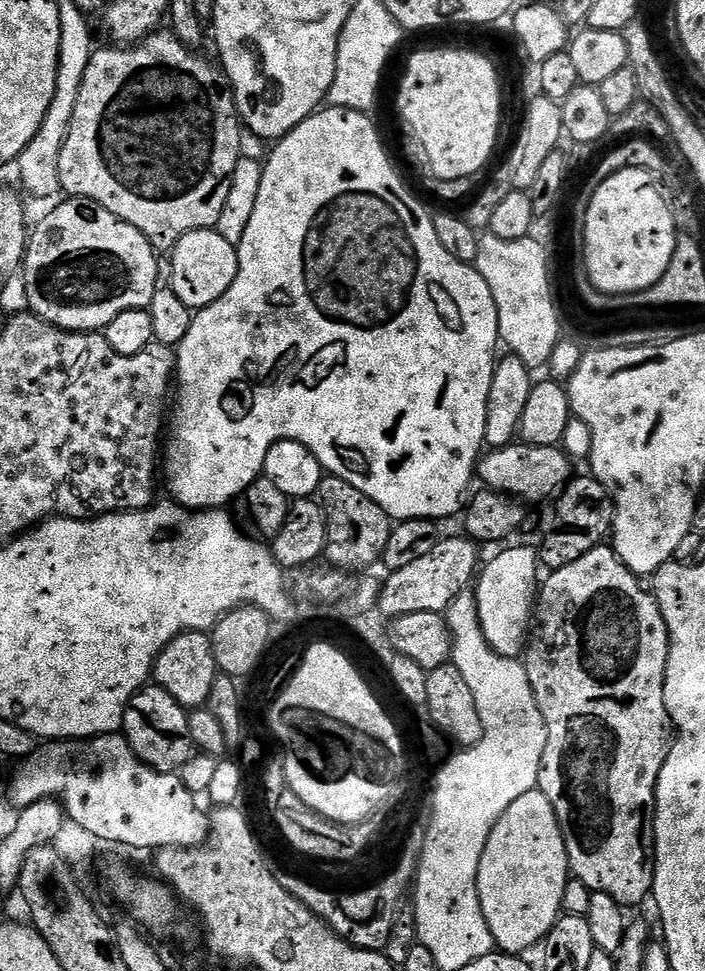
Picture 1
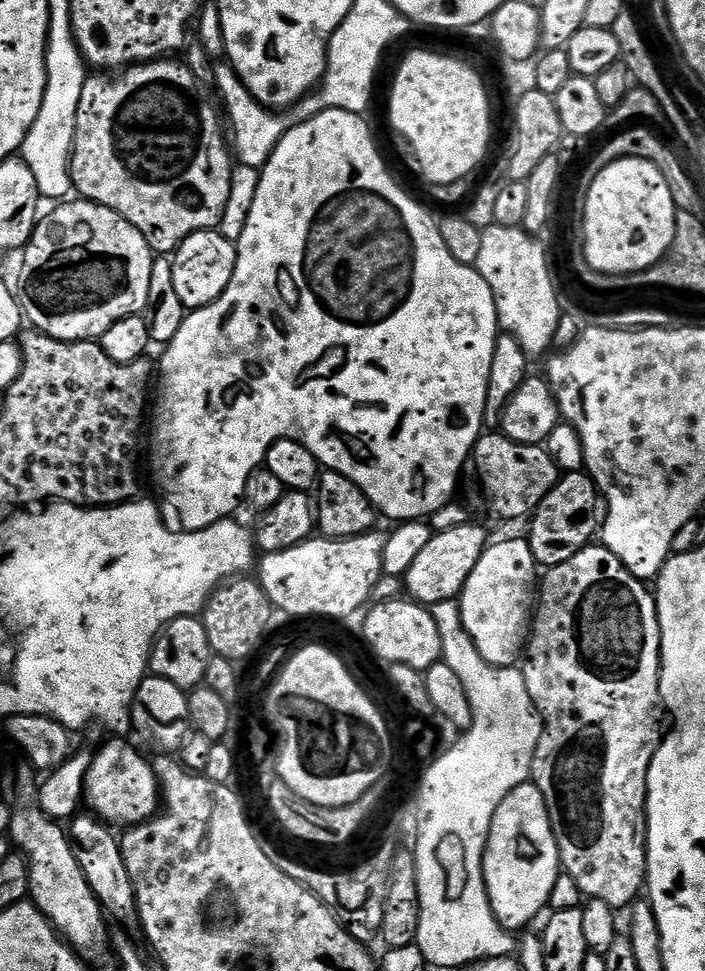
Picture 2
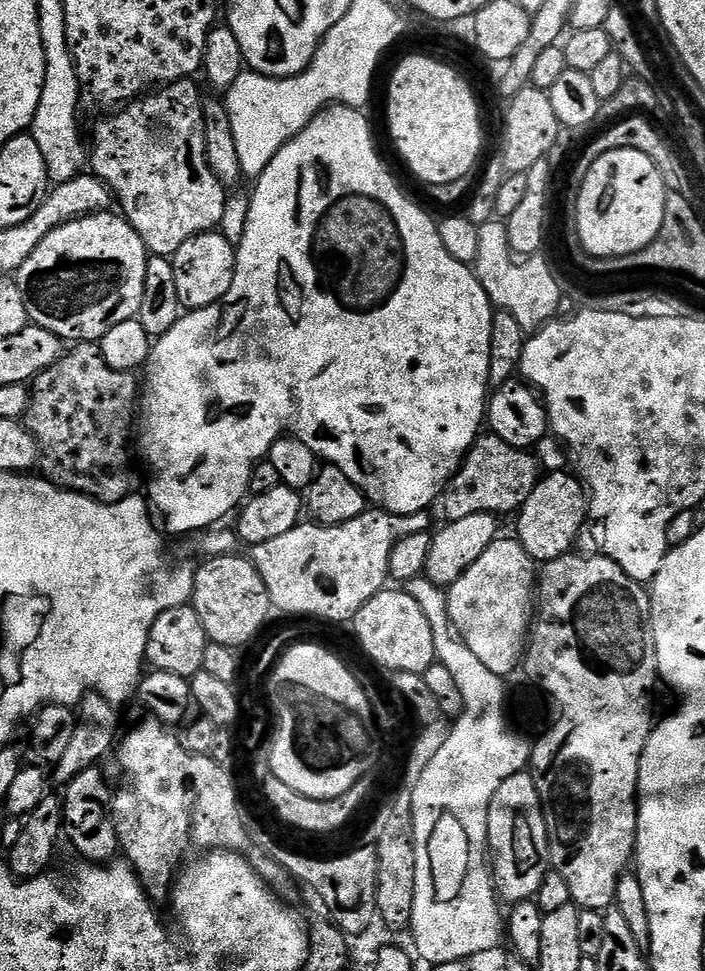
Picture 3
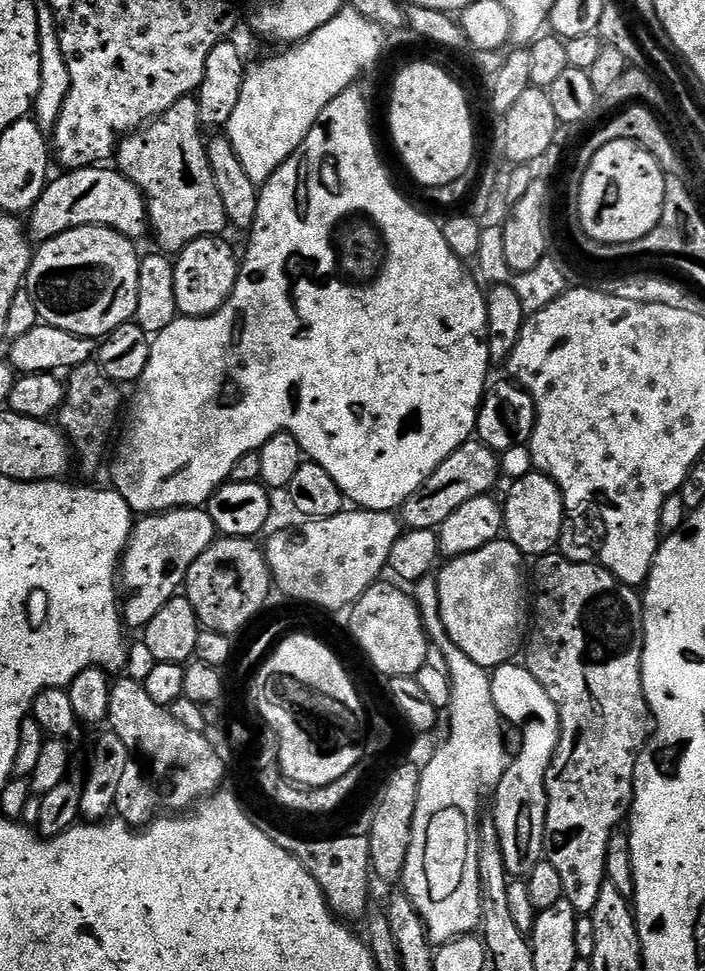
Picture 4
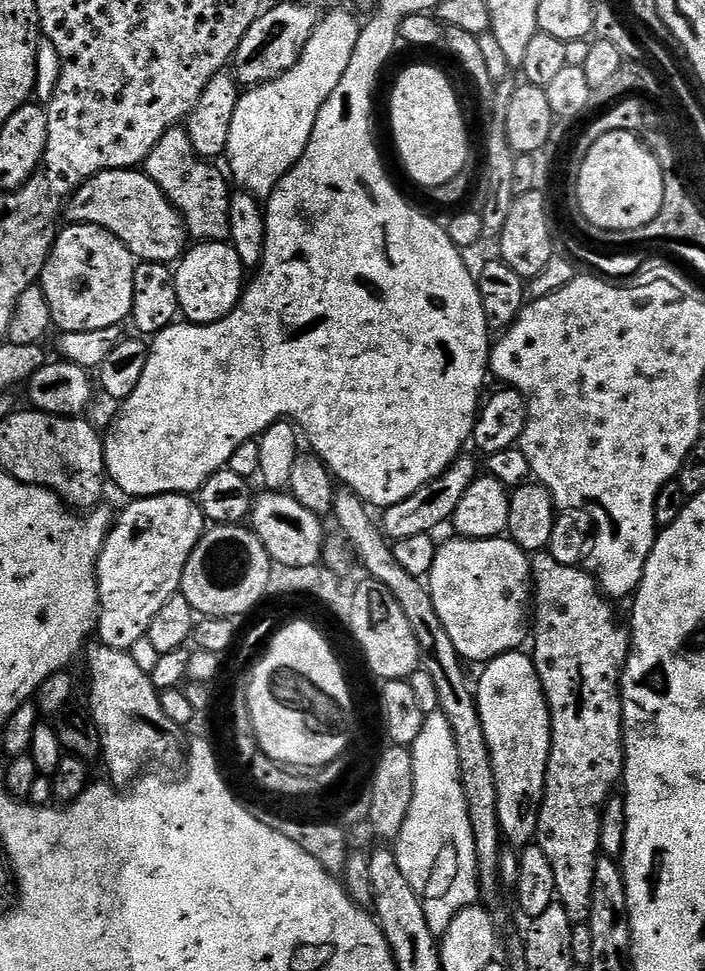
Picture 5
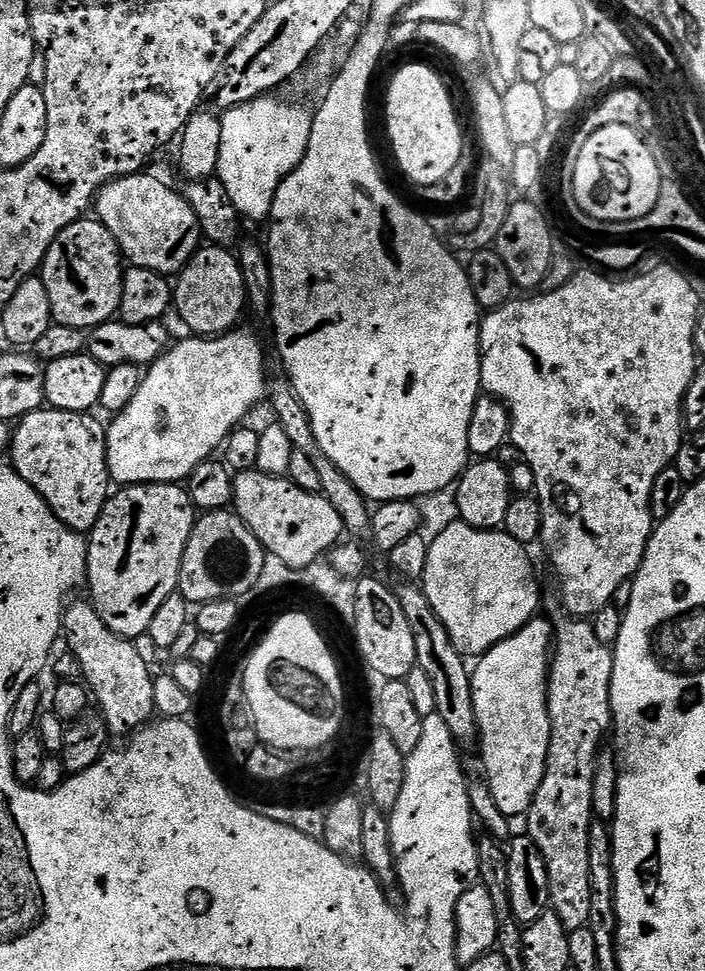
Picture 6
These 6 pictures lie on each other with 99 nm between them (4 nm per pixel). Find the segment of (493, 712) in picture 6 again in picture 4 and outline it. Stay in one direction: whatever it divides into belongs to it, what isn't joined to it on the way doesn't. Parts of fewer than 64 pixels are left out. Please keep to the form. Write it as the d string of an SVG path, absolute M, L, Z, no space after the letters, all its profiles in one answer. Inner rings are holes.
M509 662L491 673L492 698L494 706L500 712L501 721L520 720L524 727L524 745L520 753L515 753L514 759L509 763L504 777L496 783L494 795L496 795L496 809L494 815L498 826L498 838L502 842L502 858L506 862L506 870L509 877L526 878L545 859L544 851L544 827L546 826L546 814L548 813L548 795L546 794L546 774L552 761L552 755L560 744L560 712L556 709L556 703L548 697L548 692L530 674L527 667L520 662Z

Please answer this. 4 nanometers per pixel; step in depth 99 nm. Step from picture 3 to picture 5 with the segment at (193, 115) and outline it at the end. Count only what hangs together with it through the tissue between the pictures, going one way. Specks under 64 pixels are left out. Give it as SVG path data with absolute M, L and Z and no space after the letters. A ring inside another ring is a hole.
M177 126L170 129L166 134L162 134L158 146L154 146L154 150L150 150L150 154L144 159L142 171L159 186L162 190L162 194L166 194L166 198L180 211L180 217L184 219L184 227L187 228L189 237L191 237L193 241L227 241L228 235L230 234L229 181L226 179L223 171L220 173L219 170L216 169L216 166L213 166L209 161L200 159L200 156L194 150L194 146L190 146L187 127Z

